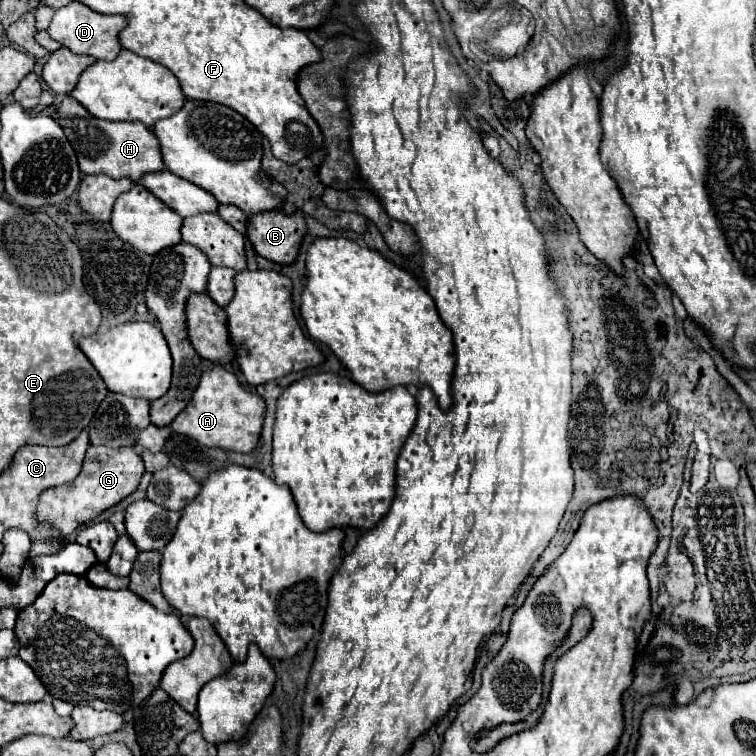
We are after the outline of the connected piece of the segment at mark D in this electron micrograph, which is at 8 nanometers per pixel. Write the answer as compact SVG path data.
M71 1L69 5L55 11L47 33L51 39L59 41L63 47L71 49L77 55L91 55L95 59L113 61L117 57L117 53L121 51L121 45L117 41L117 33L125 27L125 23L127 21L123 15L101 15L101 13L95 13L77 1Z

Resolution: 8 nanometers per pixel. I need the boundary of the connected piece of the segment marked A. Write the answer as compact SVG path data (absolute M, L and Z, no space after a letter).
M215 365L213 369L207 369L201 373L199 385L193 391L193 399L173 419L169 427L175 433L189 435L191 439L195 439L197 443L205 447L219 447L225 451L251 453L259 441L263 417L265 417L263 399L257 393L245 391L231 371L223 369L221 365Z

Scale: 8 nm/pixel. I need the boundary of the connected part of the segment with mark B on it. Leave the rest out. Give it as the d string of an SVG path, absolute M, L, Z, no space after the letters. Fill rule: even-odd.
M281 209L249 215L247 237L253 249L275 263L287 265L297 257L303 235L307 233L303 213L283 213Z

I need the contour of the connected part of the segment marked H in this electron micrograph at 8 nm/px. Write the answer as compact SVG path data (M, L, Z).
M69 95L59 103L57 113L53 113L53 117L57 119L69 143L73 145L83 173L105 173L109 177L129 177L137 181L141 175L149 171L165 169L159 141L153 135L153 131L143 123L113 123L97 119L89 115L89 111L83 109Z

